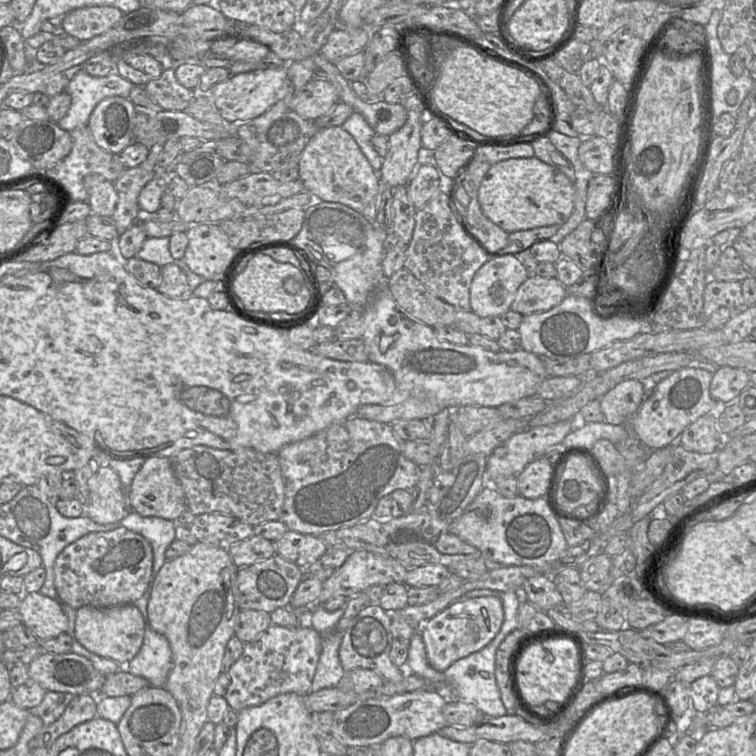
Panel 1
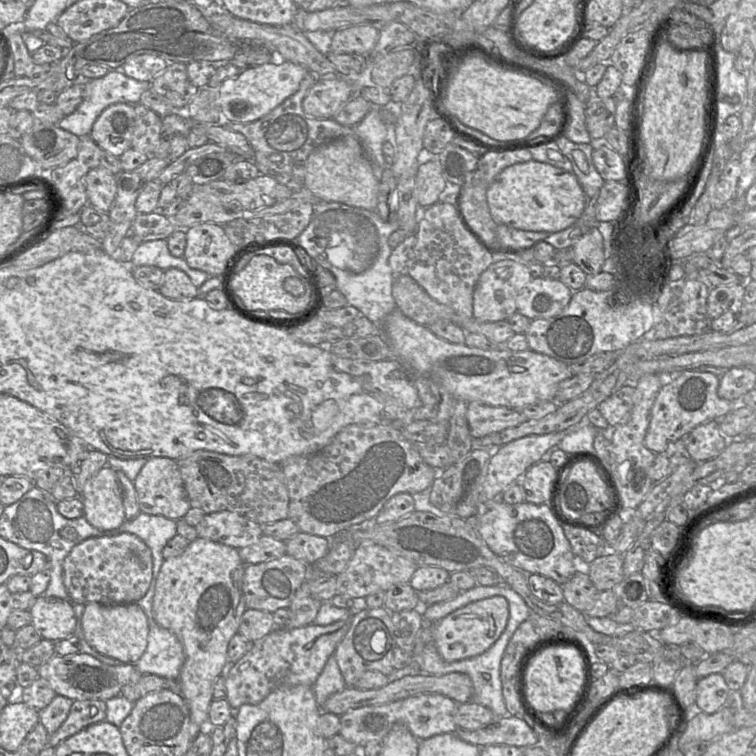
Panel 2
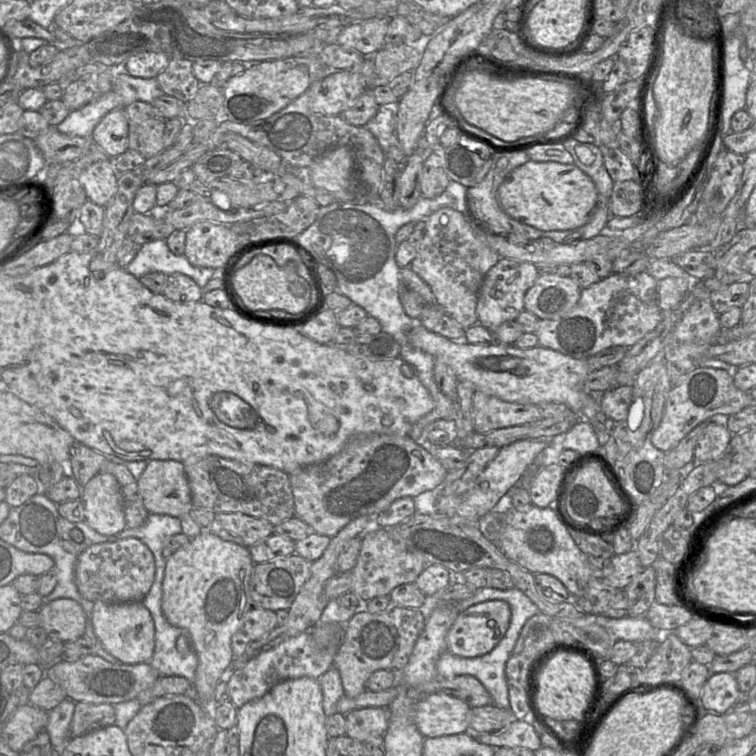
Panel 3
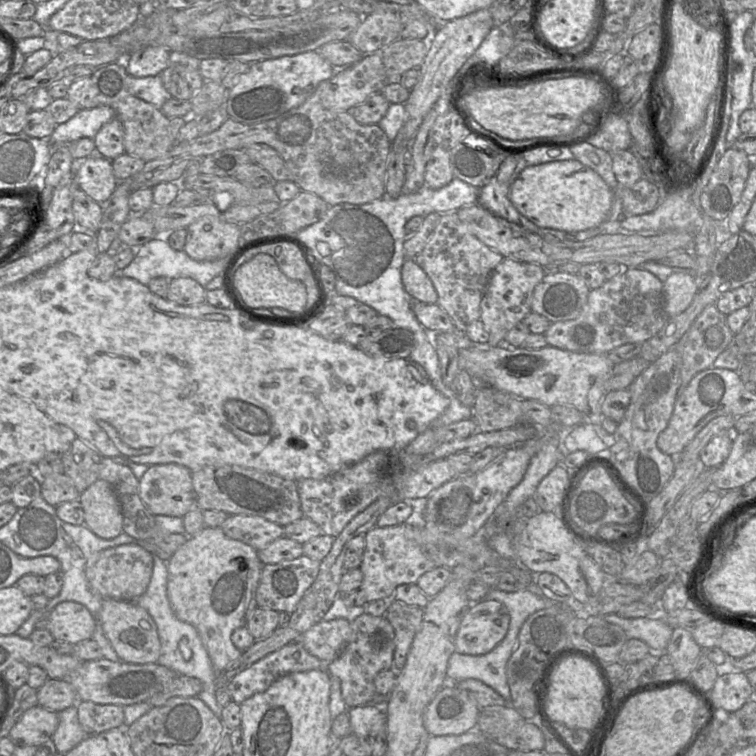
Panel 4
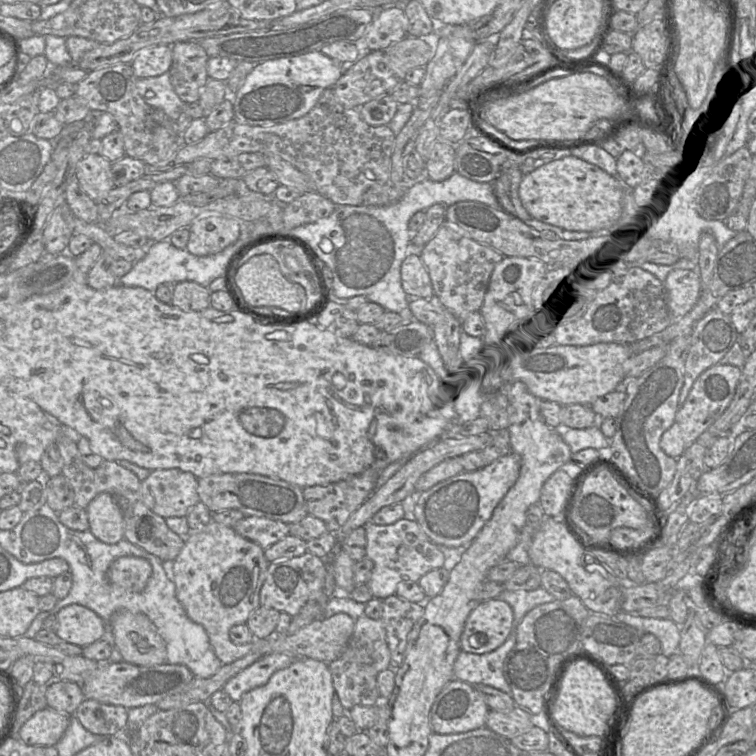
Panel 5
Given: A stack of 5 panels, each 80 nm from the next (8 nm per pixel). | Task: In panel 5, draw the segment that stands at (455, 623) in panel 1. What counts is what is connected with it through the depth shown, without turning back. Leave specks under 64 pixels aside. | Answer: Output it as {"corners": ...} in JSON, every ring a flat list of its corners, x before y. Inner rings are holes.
{"corners":[[500,598,480,602,466,619,460,637,462,651,484,654,501,646,511,633,512,607]]}

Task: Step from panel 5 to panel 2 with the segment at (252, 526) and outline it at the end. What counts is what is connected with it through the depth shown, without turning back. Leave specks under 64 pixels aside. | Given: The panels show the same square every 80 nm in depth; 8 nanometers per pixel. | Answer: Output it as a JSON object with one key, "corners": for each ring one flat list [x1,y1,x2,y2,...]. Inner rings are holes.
{"corners":[[230,511,204,515,195,529,200,538,236,549,253,544,263,535,263,528,260,524]]}

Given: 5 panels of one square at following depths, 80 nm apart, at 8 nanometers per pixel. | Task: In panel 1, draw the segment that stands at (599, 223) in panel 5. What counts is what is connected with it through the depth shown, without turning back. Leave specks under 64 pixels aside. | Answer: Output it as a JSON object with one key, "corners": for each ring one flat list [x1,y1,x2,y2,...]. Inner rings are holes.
{"corners":[[536,157,512,158,491,166,478,190,483,214,507,233,563,225,572,214,575,186,557,168]]}

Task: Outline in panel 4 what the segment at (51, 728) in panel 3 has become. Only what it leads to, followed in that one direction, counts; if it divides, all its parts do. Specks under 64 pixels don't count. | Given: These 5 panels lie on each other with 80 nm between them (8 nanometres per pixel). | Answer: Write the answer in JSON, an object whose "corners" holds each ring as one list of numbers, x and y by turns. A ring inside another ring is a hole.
{"corners":[[76,705,57,713,59,723,52,740,57,752,65,755,89,735,83,730,78,721]]}

